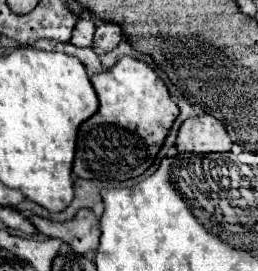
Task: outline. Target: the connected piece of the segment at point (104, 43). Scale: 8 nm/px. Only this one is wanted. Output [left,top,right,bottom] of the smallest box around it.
[94,22,124,52]

